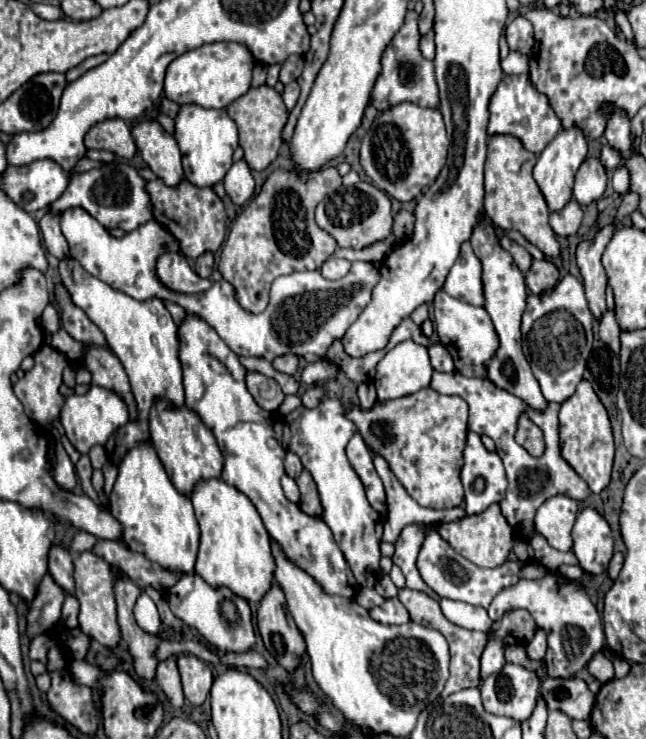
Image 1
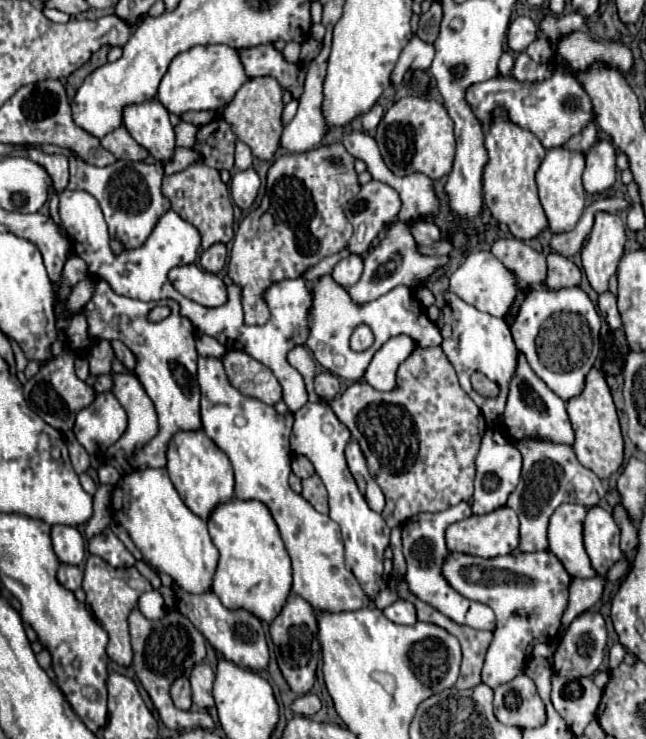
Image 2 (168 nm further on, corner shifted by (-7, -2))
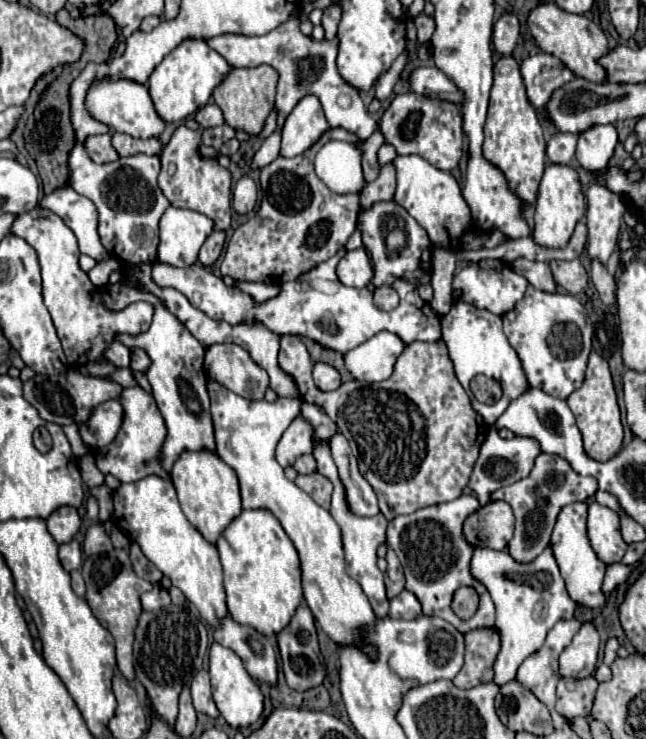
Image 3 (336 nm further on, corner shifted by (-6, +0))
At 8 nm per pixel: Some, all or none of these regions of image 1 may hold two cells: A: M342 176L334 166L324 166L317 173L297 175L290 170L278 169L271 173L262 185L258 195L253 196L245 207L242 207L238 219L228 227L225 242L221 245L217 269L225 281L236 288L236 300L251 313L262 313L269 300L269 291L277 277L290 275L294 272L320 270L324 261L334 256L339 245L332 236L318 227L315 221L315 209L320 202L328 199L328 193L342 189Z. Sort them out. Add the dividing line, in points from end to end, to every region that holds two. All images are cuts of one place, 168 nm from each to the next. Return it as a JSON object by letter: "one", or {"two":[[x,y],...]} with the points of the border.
{"A":"one"}

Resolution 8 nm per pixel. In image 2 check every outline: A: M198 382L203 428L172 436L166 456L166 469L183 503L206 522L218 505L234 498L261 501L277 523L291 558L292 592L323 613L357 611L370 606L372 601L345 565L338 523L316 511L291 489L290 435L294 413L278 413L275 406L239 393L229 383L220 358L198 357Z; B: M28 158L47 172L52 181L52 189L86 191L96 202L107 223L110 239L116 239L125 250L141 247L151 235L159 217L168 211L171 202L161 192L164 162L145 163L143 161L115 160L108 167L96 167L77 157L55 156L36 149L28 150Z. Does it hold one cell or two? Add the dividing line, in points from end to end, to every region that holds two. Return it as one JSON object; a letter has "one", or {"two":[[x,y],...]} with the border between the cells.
{"A":{"two":[[201,430],[231,463],[234,497]]},"B":{"two":[[68,158],[67,170],[69,178],[66,188]]}}

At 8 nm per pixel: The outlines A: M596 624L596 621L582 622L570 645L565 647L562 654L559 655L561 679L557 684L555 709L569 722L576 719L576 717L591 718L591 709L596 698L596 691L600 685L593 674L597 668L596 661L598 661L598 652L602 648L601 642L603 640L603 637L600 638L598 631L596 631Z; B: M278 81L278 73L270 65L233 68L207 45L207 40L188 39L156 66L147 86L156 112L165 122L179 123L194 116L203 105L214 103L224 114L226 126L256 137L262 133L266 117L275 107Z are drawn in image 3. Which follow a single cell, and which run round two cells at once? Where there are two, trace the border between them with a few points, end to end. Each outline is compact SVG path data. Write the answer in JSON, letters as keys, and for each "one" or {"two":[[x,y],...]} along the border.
{"A":{"two":[[592,675],[576,677],[561,677]]},"B":{"two":[[233,68],[213,91],[211,96],[212,102]]}}

